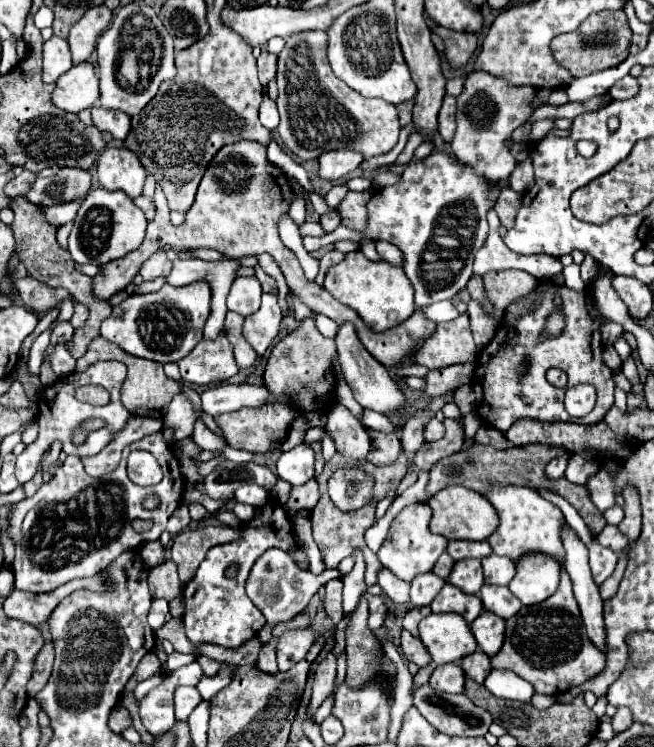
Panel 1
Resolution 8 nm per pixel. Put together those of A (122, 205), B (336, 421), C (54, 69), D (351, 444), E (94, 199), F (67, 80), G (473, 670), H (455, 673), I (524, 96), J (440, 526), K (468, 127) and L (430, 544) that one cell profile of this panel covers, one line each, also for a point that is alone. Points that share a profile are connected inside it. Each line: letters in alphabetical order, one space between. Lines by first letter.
A E
B D
C
F
G
H
I K
J
L

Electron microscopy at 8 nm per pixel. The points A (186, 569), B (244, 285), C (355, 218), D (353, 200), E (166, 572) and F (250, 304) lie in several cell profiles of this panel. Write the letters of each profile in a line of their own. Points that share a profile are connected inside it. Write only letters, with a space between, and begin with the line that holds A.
A
B F
C D
E

